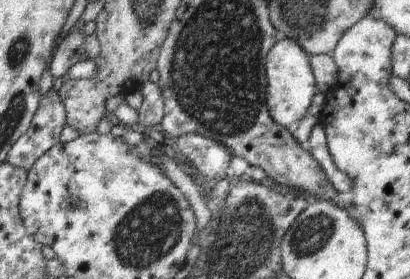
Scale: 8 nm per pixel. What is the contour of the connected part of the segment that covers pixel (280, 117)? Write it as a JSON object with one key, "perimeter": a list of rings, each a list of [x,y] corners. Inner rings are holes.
{"perimeter":[[[287,37],[277,40],[267,52],[265,69],[267,74],[267,107],[274,122],[288,128],[307,116],[316,81],[314,71],[310,66],[309,54],[294,40]]]}

